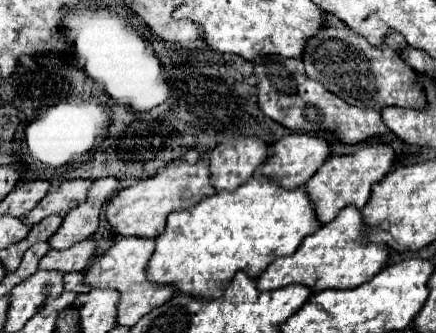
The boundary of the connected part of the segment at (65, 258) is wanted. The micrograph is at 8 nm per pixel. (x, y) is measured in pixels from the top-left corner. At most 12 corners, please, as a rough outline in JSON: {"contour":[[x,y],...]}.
{"contour":[[95,239],[51,249],[39,269],[83,271],[95,255]]}

